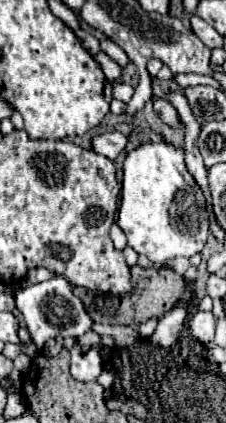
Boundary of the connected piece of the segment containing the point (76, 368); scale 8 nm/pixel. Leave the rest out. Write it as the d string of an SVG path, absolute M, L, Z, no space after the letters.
M74 344L70 352L70 374L80 382L96 380L102 372L102 358L96 346L84 350L80 344Z

